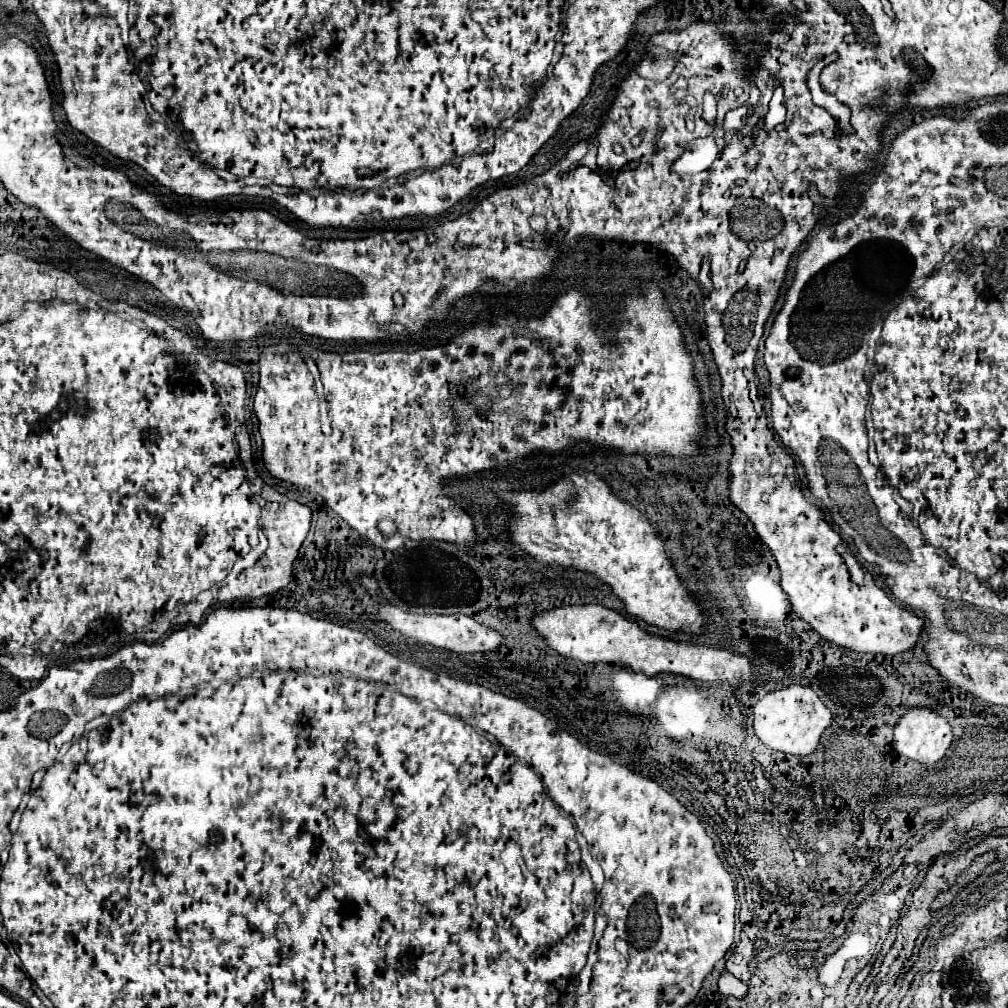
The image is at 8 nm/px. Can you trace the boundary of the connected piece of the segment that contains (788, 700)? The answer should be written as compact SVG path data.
M790 685L780 691L772 691L754 705L754 733L770 749L782 751L786 755L808 757L818 749L822 733L832 725L830 709L820 701L820 697L802 685Z

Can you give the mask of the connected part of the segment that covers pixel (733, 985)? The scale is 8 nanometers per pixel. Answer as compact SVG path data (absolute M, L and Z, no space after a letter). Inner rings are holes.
M728 971L724 975L720 975L718 989L720 989L722 995L730 995L730 997L736 997L736 999L742 999L748 993L748 987L742 981L738 981L734 975L730 975Z

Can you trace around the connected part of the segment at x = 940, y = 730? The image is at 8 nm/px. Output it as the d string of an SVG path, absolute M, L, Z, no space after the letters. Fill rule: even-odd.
M910 709L894 727L896 751L922 765L934 765L952 743L952 729L930 709Z

